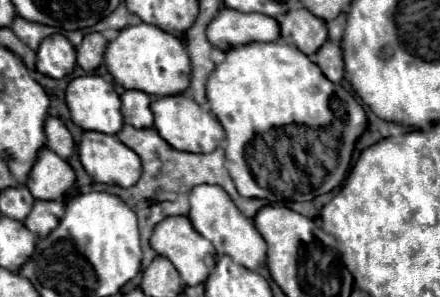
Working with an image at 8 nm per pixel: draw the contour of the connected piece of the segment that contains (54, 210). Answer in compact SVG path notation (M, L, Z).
M35 200L35 208L31 210L31 216L27 216L25 224L27 228L31 228L31 232L47 236L59 224L61 216L63 216L63 202Z

